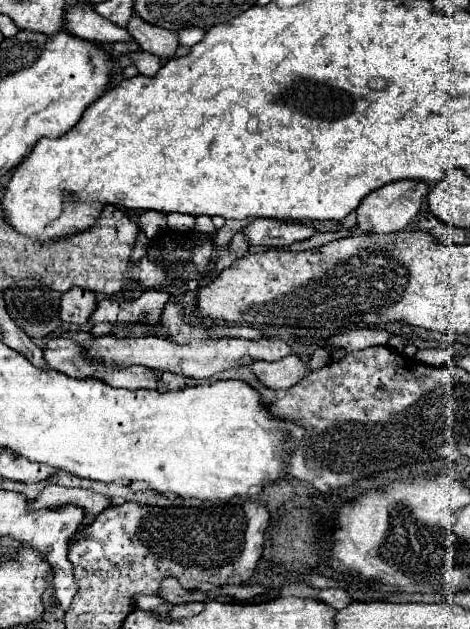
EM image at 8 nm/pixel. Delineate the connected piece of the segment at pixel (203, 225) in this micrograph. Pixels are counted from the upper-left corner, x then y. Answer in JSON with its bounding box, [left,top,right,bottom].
[195,216,217,236]

